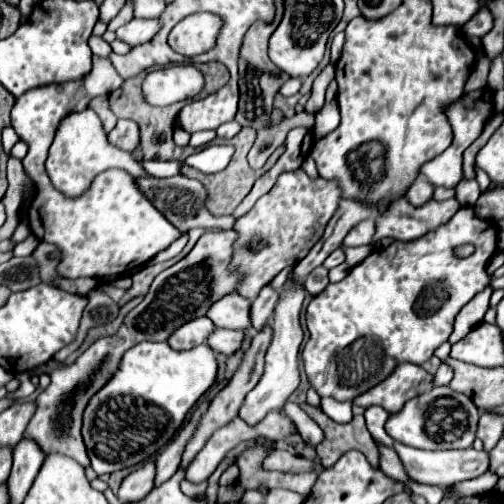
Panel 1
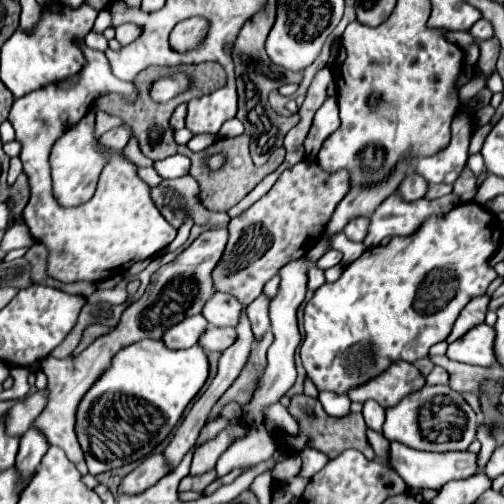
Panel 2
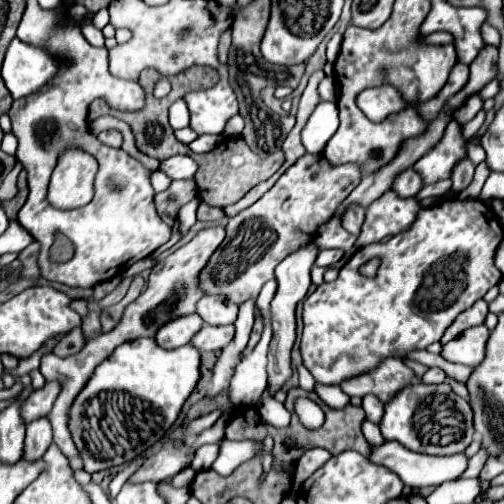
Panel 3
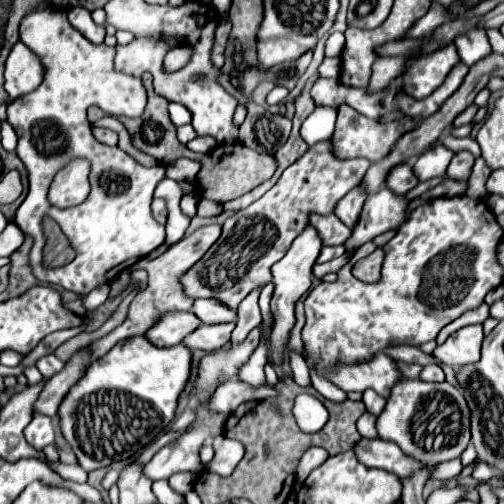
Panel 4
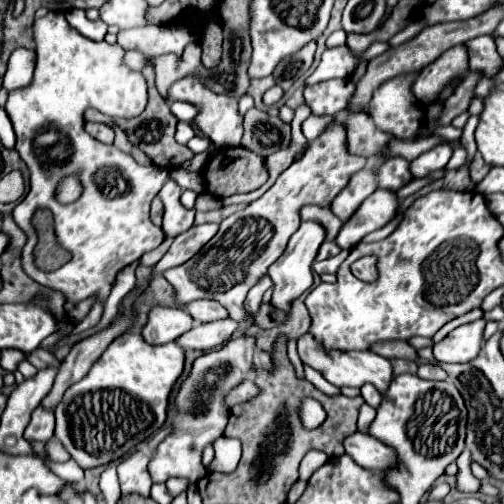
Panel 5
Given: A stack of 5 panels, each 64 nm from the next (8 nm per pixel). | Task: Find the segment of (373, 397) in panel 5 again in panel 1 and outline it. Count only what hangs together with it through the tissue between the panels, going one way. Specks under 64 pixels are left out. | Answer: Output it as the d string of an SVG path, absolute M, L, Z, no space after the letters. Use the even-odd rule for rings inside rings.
M372 406L372 408L366 410L364 418L366 418L366 426L368 426L368 432L372 434L372 438L374 438L378 444L382 444L382 446L392 448L392 446L394 446L394 440L392 440L392 438L386 434L386 430L384 430L384 424L386 424L386 420L390 418L390 414L388 414L384 408Z

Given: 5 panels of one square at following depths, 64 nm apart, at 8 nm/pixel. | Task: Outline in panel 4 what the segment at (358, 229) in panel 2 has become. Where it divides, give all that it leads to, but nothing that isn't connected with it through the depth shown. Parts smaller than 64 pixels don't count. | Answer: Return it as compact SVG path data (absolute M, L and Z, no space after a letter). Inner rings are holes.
M354 188L348 196L344 196L344 200L340 200L340 206L336 206L336 212L334 212L334 214L336 214L348 228L354 228L356 222L358 222L358 218L360 218L364 200L366 200L366 194L360 192L360 188Z

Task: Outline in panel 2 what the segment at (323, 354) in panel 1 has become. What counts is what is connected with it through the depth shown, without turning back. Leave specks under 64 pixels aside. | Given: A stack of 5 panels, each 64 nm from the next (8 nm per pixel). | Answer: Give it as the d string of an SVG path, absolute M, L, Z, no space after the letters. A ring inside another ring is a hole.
M466 202L466 204L458 204L452 212L448 212L448 216L442 216L442 218L432 218L428 224L424 224L424 228L420 228L420 232L408 236L408 238L392 238L390 244L386 246L376 246L376 248L368 248L356 262L352 262L350 266L346 266L344 274L340 276L340 280L336 280L334 284L324 284L322 288L318 288L312 296L312 300L306 304L304 308L304 330L306 330L306 336L300 344L300 358L302 358L302 364L306 368L306 374L308 378L316 384L316 388L322 392L322 390L328 390L328 392L336 392L336 394L348 394L352 388L358 388L366 382L370 382L372 378L380 376L382 372L386 372L390 368L392 362L398 362L398 360L406 360L406 362L416 362L420 358L426 358L430 348L438 342L444 342L448 338L448 334L452 332L452 326L460 314L460 310L476 296L484 294L488 284L496 278L496 272L494 268L490 266L490 258L496 254L498 246L500 246L500 240L502 240L502 226L498 222L496 216L492 216L492 212L488 212L486 208L478 206L476 202Z

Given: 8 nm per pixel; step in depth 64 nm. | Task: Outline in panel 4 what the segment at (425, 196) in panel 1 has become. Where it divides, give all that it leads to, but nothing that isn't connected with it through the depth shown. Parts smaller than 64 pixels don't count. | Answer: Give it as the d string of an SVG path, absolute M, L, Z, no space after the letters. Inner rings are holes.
M400 164L400 166L396 166L396 168L388 174L388 180L386 180L386 186L388 186L392 192L400 194L400 196L404 196L406 192L410 192L416 184L418 184L418 178L414 176L410 164Z

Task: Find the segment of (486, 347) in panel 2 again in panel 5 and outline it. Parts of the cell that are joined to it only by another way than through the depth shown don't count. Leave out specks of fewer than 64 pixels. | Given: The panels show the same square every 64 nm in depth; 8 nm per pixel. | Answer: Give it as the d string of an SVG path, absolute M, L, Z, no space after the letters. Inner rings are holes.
M476 320L452 330L442 342L434 344L434 356L438 362L464 364L478 356L482 346L486 320Z

